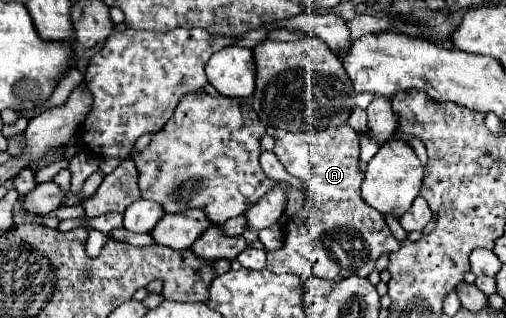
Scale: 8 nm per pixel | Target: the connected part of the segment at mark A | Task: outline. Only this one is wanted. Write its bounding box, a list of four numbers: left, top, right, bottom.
[267,124,399,280]

